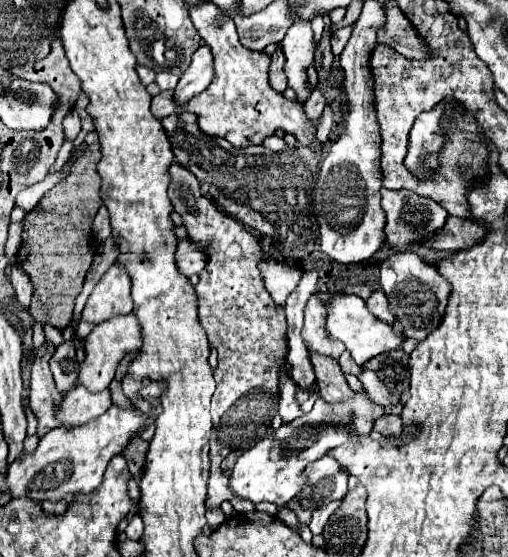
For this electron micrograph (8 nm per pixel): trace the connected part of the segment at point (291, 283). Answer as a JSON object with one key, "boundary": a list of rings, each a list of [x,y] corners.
{"boundary":[[[269,254],[263,256],[261,270],[263,270],[265,286],[271,292],[273,300],[277,304],[285,304],[287,294],[291,294],[301,280],[301,270],[295,266],[289,266],[289,264],[281,264],[279,260],[275,260]]]}

